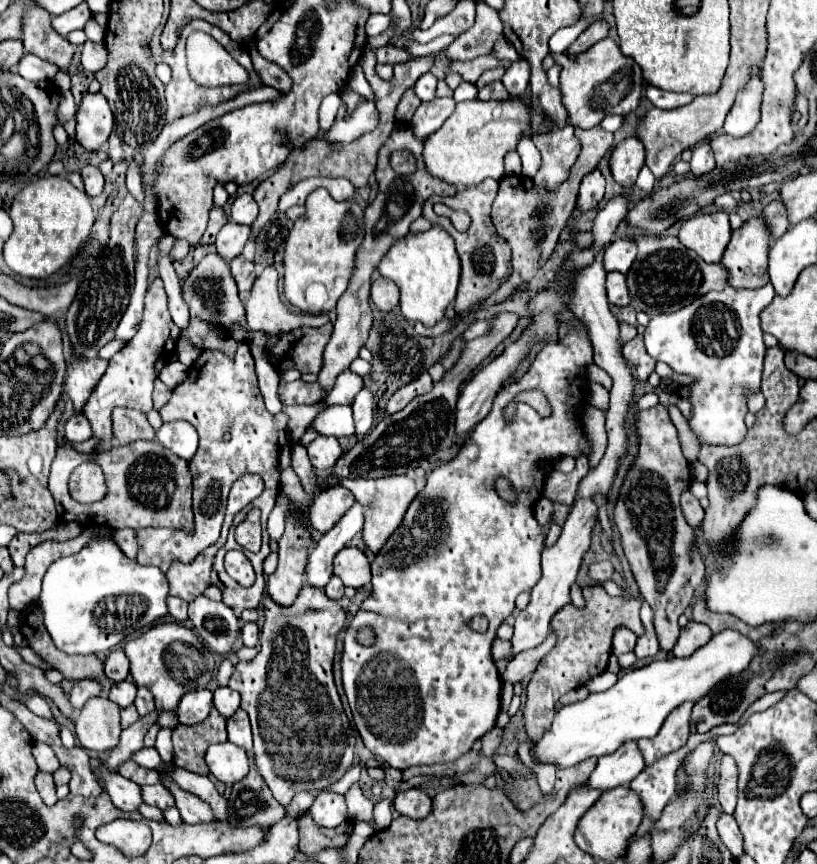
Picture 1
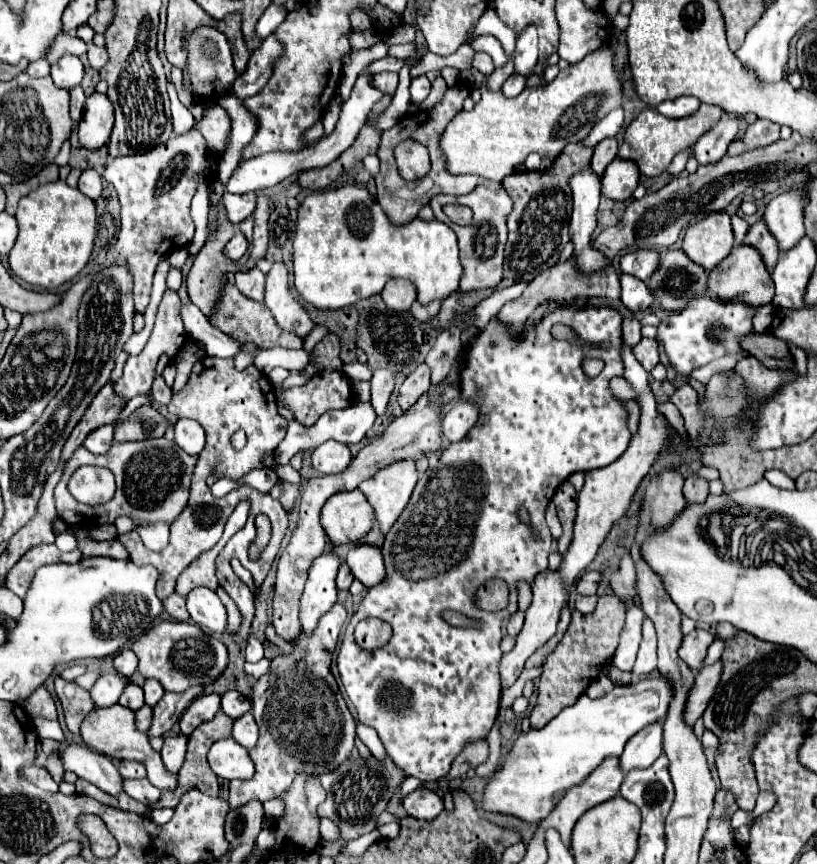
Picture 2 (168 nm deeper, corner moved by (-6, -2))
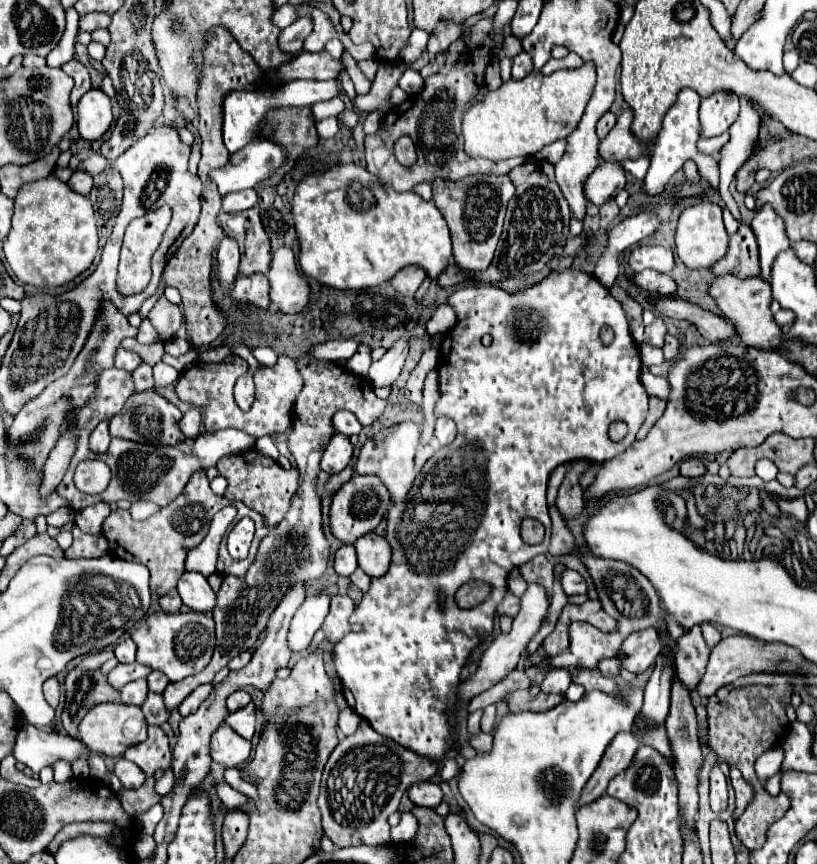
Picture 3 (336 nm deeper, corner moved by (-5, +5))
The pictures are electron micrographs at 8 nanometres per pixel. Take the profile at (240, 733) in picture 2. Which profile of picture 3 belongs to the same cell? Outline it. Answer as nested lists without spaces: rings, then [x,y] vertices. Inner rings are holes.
[[[248,703],[246,707],[230,713],[226,717],[226,723],[244,739],[252,739],[254,737],[254,729],[256,729],[256,707],[254,703]]]

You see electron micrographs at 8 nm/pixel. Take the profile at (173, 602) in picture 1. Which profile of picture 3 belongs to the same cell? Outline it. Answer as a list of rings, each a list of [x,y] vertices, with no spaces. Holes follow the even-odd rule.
[[[172,589],[172,591],[166,593],[164,597],[160,597],[160,607],[162,607],[166,613],[176,613],[176,611],[180,611],[180,607],[182,607],[182,599],[180,599],[178,591]]]

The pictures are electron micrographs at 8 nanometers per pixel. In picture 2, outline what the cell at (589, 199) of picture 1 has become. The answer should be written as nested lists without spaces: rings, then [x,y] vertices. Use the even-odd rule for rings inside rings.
[[[605,138],[601,140],[595,148],[593,148],[593,160],[591,160],[591,168],[601,176],[603,170],[607,168],[609,162],[613,162],[617,158],[617,140],[615,138]]]

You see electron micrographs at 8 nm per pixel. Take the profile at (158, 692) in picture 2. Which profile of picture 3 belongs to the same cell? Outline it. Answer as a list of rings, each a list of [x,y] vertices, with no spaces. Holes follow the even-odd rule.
[[[152,671],[152,673],[146,677],[146,681],[148,681],[148,689],[154,691],[154,693],[162,693],[162,691],[166,689],[166,685],[170,683],[170,681],[166,679],[166,675],[162,675],[162,671]]]

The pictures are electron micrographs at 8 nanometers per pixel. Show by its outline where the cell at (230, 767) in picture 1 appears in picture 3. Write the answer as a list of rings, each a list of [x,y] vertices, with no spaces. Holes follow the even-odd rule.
[[[222,723],[210,741],[210,755],[216,763],[224,767],[242,767],[250,757],[252,745],[244,737],[240,737],[232,727]]]

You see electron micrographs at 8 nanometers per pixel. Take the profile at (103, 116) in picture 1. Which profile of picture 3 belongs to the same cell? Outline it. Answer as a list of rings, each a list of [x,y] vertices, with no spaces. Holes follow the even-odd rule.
[[[90,89],[78,101],[76,125],[84,139],[100,139],[112,125],[112,99],[102,89]]]

